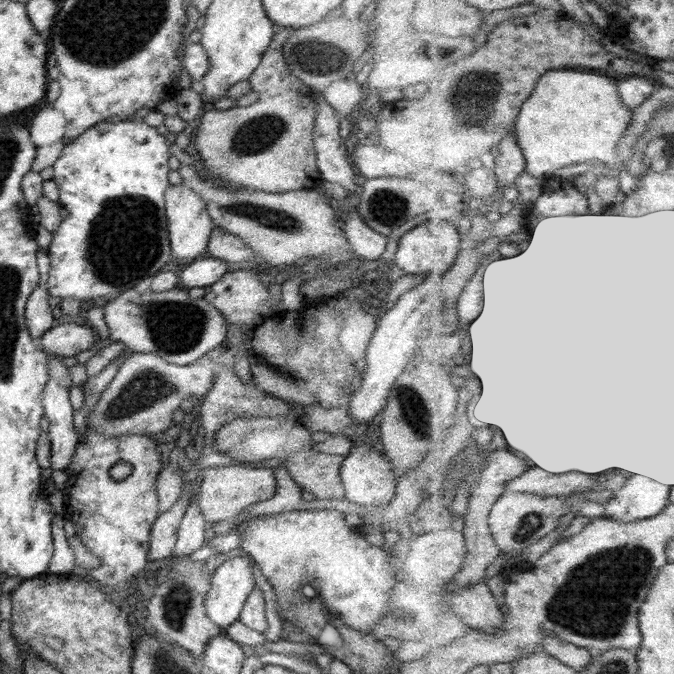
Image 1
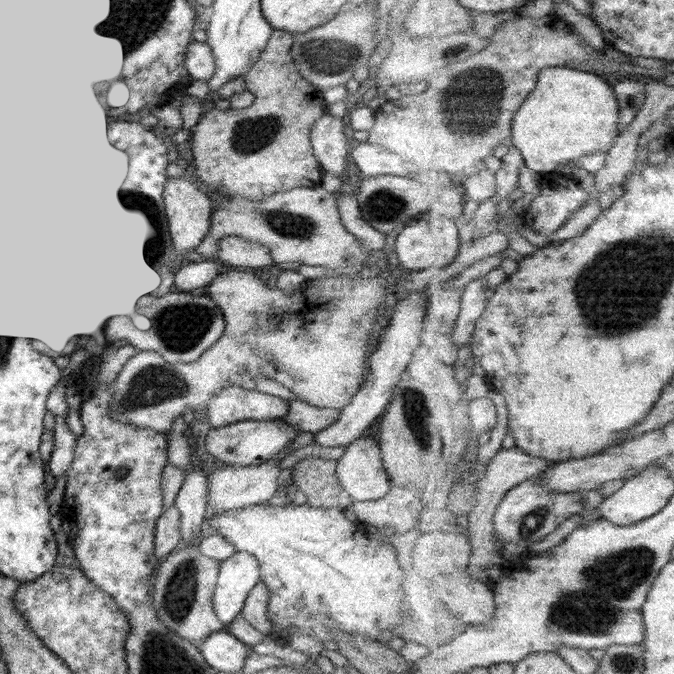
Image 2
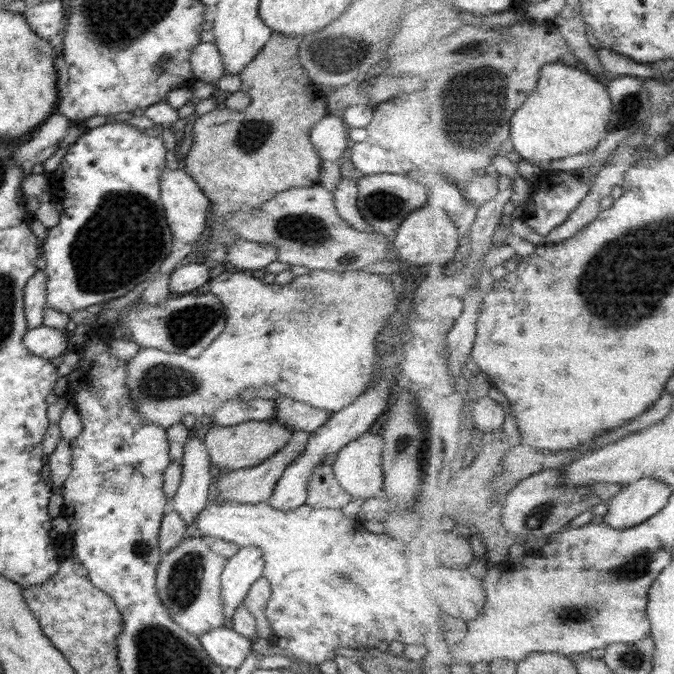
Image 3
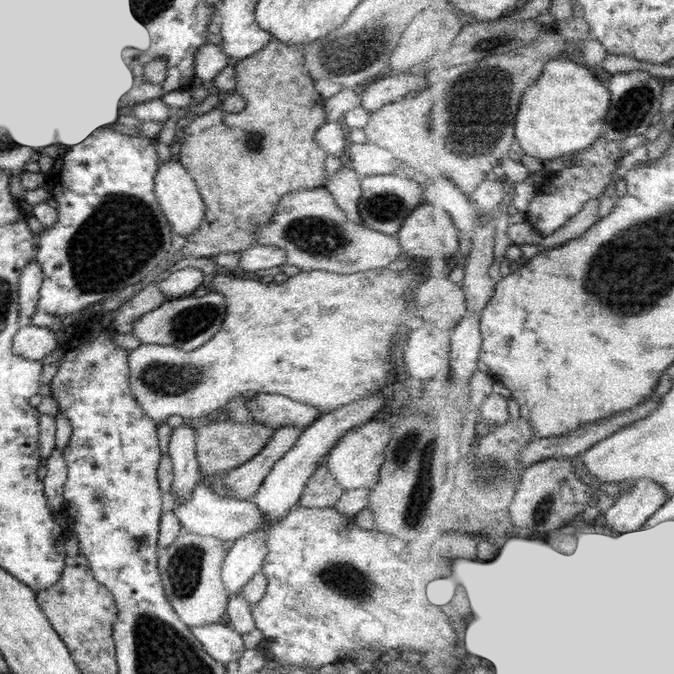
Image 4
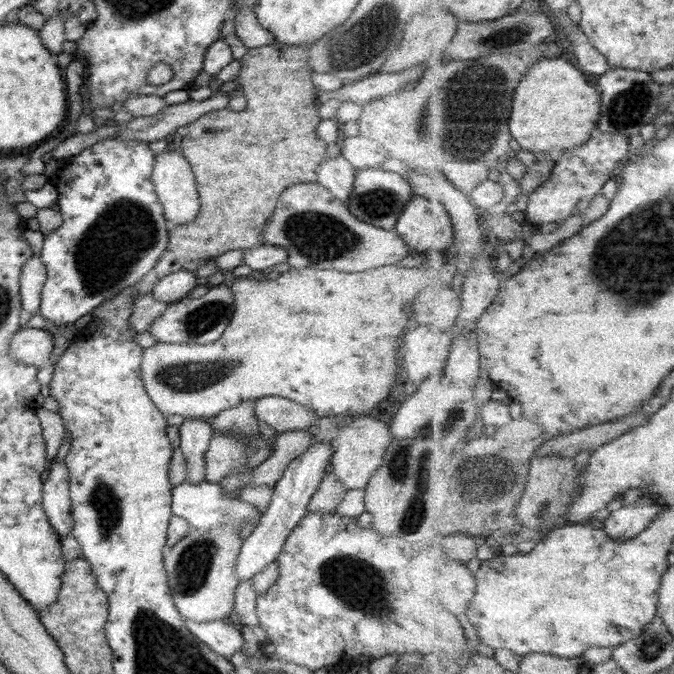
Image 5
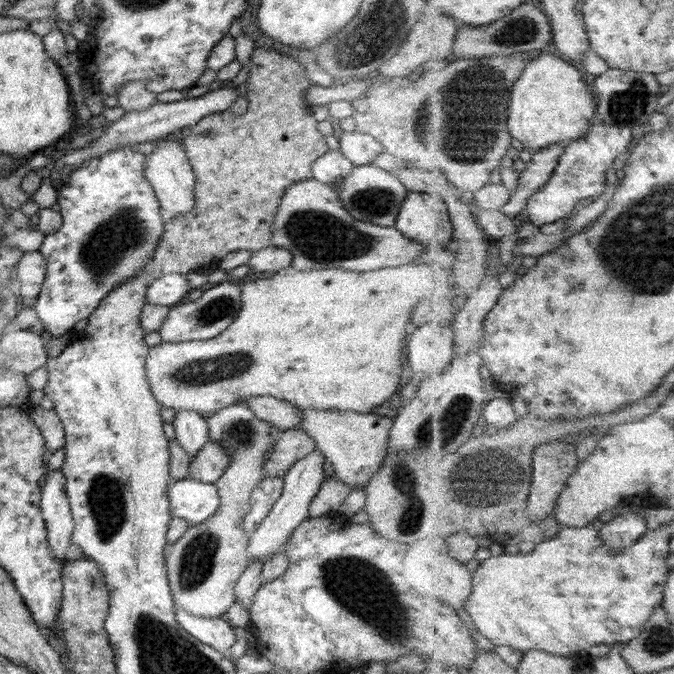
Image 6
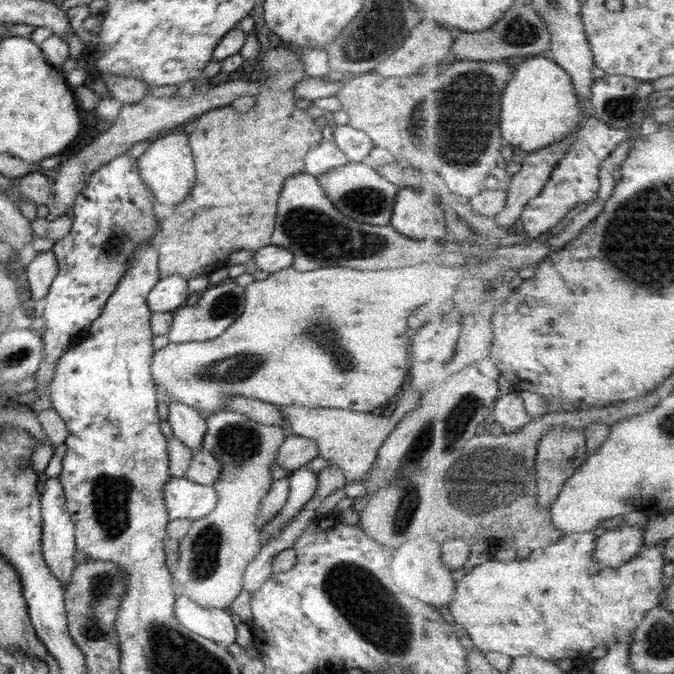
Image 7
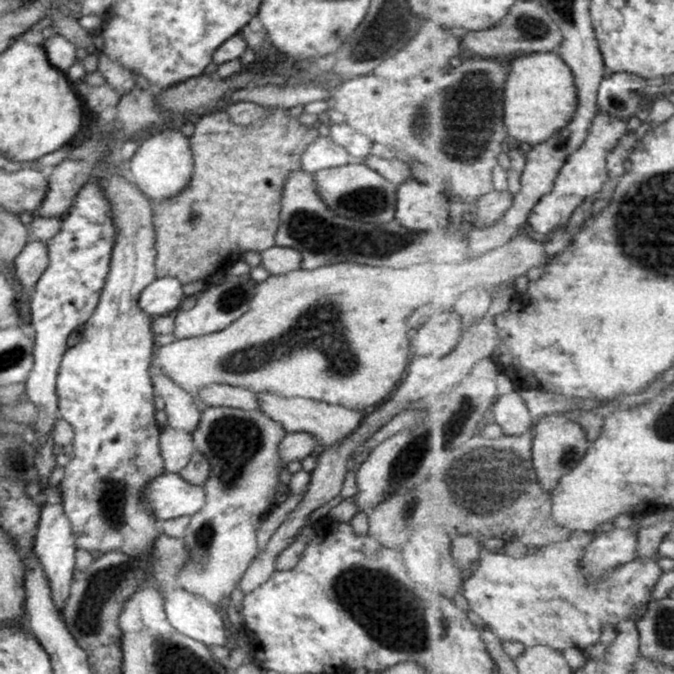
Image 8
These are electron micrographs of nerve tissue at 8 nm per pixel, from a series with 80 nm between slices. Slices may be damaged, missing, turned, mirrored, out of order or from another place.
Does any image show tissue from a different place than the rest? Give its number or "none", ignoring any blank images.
none

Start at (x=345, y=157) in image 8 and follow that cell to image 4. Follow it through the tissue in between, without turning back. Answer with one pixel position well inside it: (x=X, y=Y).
(x=343, y=186)

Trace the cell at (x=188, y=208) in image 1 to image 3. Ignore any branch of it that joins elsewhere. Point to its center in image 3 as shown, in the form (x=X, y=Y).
(x=185, y=207)

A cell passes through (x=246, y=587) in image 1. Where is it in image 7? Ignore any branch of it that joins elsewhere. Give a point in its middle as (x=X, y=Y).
(x=303, y=484)

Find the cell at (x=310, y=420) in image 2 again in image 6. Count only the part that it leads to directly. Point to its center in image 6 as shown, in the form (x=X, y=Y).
(x=280, y=415)

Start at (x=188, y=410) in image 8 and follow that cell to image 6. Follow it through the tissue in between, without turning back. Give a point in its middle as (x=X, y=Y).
(x=190, y=429)

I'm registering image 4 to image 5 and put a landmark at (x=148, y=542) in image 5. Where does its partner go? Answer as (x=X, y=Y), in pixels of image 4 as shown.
(x=145, y=540)

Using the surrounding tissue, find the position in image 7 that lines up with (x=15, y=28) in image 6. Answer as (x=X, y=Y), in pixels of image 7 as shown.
(x=12, y=31)

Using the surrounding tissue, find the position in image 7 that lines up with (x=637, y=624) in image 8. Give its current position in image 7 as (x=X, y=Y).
(x=634, y=631)

